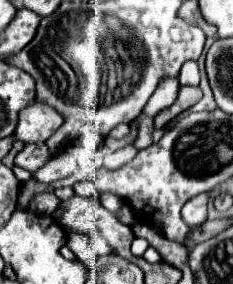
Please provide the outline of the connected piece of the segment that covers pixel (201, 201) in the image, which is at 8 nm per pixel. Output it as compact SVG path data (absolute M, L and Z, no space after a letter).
M202 193L194 199L190 199L182 207L182 219L186 221L186 225L190 225L190 227L202 225L202 221L206 221L206 205L208 205L208 193Z

